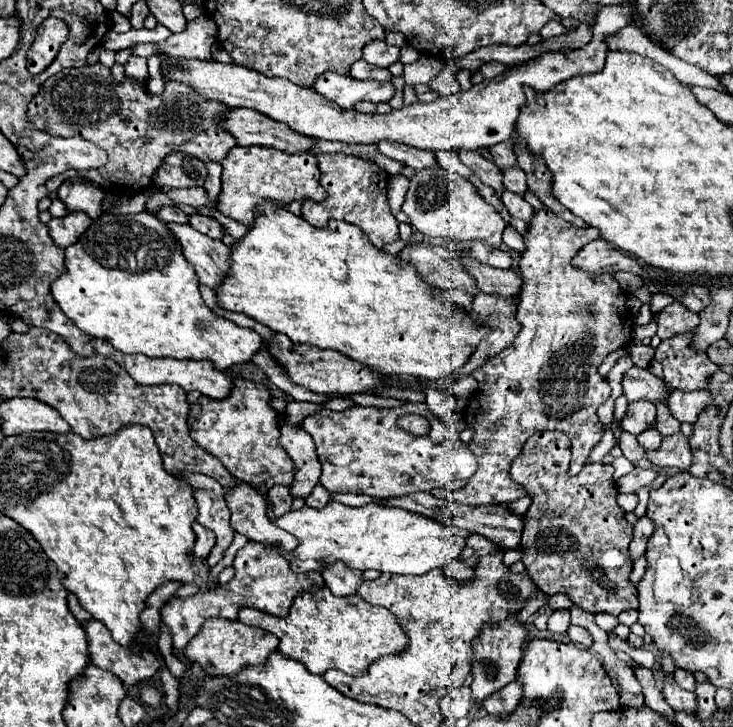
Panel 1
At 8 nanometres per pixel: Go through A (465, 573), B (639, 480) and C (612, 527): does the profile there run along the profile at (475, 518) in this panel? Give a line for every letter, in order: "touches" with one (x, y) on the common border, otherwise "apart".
A: apart
B: apart
C: touches (521, 532)

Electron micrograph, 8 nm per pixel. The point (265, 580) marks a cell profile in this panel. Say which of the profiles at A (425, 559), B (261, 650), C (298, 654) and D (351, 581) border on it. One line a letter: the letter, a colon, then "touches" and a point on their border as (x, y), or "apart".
A: touches (296, 570)
B: touches (202, 626)
C: touches (277, 615)
D: touches (322, 579)

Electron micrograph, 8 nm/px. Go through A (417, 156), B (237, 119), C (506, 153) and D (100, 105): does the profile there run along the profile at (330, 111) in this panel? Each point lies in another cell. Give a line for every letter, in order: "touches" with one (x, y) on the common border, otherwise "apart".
A: touches (405, 144)
B: touches (274, 119)
C: touches (499, 142)
D: touches (198, 91)

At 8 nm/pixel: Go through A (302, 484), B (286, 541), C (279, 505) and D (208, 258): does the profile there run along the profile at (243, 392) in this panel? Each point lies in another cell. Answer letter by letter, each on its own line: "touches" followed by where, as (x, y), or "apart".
A: touches (287, 454)
B: touches (250, 485)
C: touches (279, 484)
D: apart

